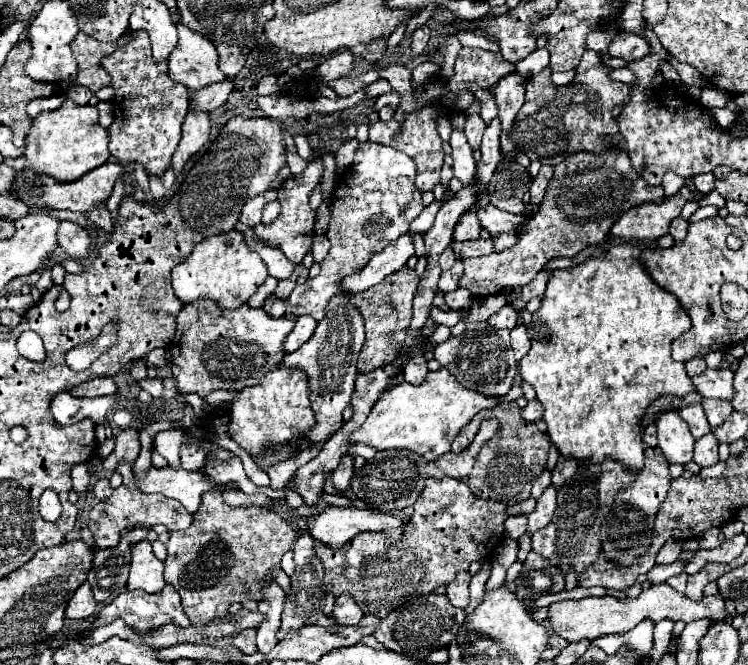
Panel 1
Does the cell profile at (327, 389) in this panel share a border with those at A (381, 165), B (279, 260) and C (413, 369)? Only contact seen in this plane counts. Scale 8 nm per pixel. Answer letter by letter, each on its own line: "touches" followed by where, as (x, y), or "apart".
A: touches (326, 305)
B: apart
C: apart

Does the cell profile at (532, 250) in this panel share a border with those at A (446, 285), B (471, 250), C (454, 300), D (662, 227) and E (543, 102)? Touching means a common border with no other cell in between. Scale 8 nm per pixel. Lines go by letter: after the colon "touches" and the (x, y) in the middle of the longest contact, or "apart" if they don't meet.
A: touches (462, 273)
B: touches (477, 256)
C: touches (468, 290)
D: touches (628, 210)
E: touches (588, 152)

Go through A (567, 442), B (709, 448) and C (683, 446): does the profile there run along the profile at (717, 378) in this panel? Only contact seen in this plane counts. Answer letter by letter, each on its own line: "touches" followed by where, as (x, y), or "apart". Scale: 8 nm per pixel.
A: touches (692, 384)
B: apart
C: apart

